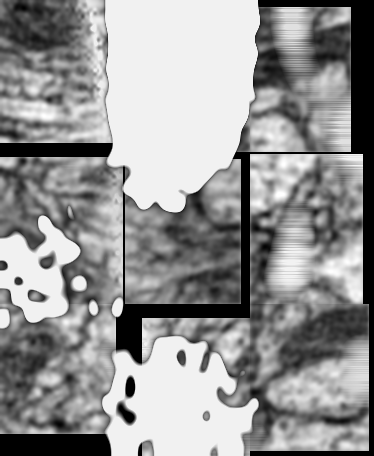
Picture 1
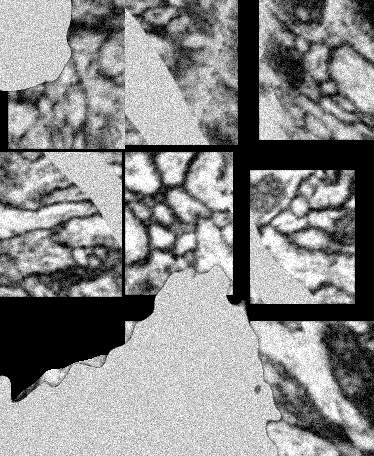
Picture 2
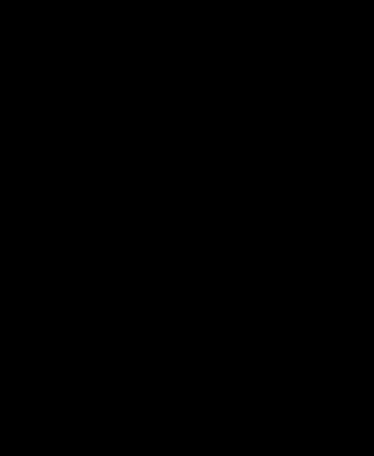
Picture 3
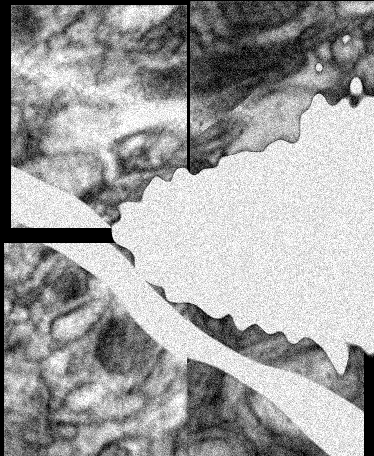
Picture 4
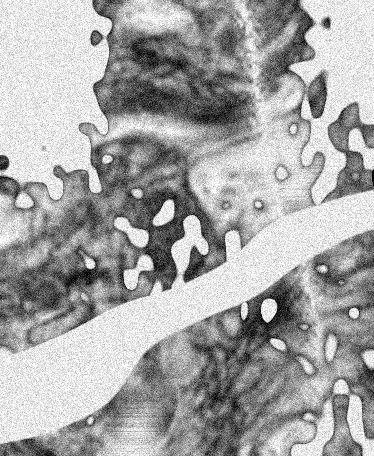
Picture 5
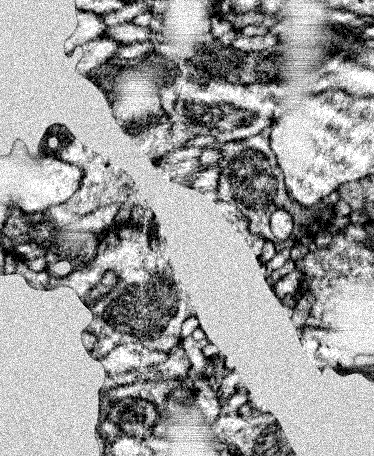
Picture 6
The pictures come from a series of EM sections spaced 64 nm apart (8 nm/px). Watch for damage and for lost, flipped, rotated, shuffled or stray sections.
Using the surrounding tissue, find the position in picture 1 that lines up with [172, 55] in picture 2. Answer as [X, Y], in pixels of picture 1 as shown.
[249, 326]

